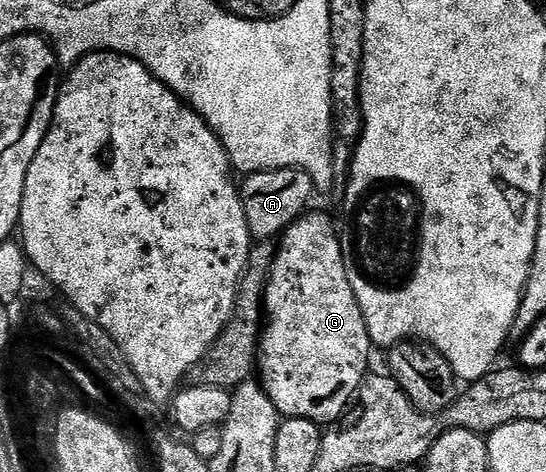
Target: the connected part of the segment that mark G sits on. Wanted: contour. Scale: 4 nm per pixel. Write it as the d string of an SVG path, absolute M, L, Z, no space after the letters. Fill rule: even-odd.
M304 213L298 220L287 230L283 231L277 242L275 259L271 265L271 271L267 277L267 290L263 294L263 309L265 311L265 325L261 330L259 340L259 350L257 353L257 378L263 387L263 391L273 400L273 404L279 409L283 418L304 418L310 422L320 424L335 424L343 414L343 409L347 405L352 405L353 399L358 395L359 385L363 383L364 378L369 373L367 361L371 358L373 343L369 336L369 328L365 324L365 316L361 312L361 304L357 304L357 296L353 292L353 284L349 284L349 275L346 274L347 259L345 257L344 247L341 245L341 234L331 223L331 218L327 214Z

